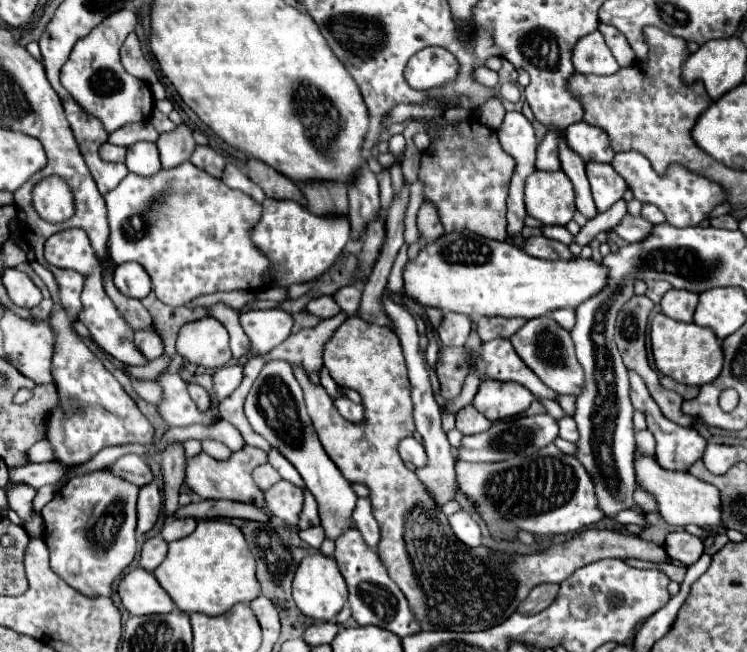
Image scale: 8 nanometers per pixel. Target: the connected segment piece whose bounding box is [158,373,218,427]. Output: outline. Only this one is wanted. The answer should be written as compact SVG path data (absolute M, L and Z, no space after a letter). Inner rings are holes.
M162 373L162 381L160 381L162 389L164 389L164 401L160 403L158 411L164 417L164 421L172 427L188 427L188 425L204 425L210 427L214 425L218 419L212 413L212 409L208 411L200 411L196 407L196 403L192 401L192 397L186 391L186 383L178 377L178 375L168 375Z

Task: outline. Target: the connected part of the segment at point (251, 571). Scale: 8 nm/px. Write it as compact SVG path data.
M204 519L198 521L198 527L194 533L180 541L172 541L168 545L168 555L164 563L154 571L156 581L160 587L170 595L174 605L180 611L186 613L208 613L208 615L222 615L236 603L248 603L260 595L260 585L256 581L256 563L248 549L248 543L242 535L242 531L224 521L224 519Z

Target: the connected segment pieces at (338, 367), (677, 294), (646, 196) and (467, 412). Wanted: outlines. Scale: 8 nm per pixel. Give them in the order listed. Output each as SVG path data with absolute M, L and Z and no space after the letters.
M354 315L346 319L328 339L324 349L324 365L338 385L360 393L366 423L348 423L336 411L326 391L322 387L314 387L308 381L308 375L298 371L296 379L304 389L308 415L316 427L324 451L344 473L344 477L370 487L372 513L382 533L378 557L388 569L390 579L408 599L410 611L416 615L420 629L490 629L508 619L516 605L524 601L536 585L562 583L578 567L604 557L636 557L652 563L670 563L666 551L658 543L596 527L588 527L564 543L552 543L550 547L530 555L500 555L498 551L482 545L464 547L464 543L456 539L442 509L436 507L432 495L428 495L428 489L420 483L420 479L416 479L414 471L404 467L396 451L398 441L414 431L406 363L398 337L390 331L390 327L372 325Z
M670 289L664 297L662 297L662 313L670 319L676 321L692 321L692 315L696 311L698 305L698 295L690 293L690 291L680 291L680 289Z
M636 151L616 153L612 167L616 169L616 173L624 177L630 191L634 193L634 199L638 199L640 203L656 205L666 215L666 221L674 227L700 225L700 221L704 221L712 213L712 209L724 203L728 197L726 191L716 181L704 179L702 175L694 175L682 165L670 165L670 169L664 175L658 175L648 163L648 159Z
M468 405L468 407L462 407L458 413L456 413L456 429L462 433L462 435L474 435L474 433L482 433L482 431L488 431L492 423L474 409L474 405Z

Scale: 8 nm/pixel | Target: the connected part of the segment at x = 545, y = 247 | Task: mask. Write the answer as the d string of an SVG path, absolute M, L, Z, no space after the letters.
M526 237L522 243L522 249L538 259L570 259L572 253L568 251L568 245L546 239L546 237Z

